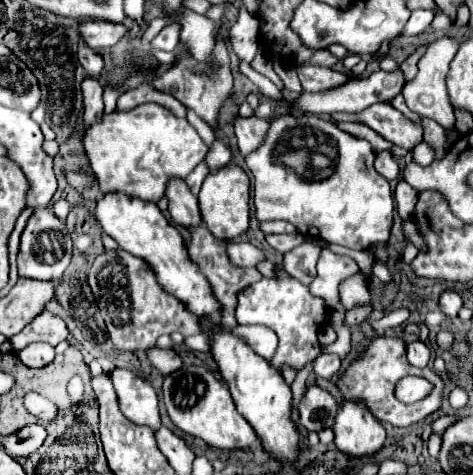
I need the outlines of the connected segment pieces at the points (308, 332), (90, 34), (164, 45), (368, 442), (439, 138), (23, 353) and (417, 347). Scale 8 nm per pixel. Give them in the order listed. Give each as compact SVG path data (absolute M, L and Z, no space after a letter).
M276 266L272 278L262 278L260 282L238 292L236 320L240 324L266 324L270 330L274 330L280 338L280 344L270 362L278 370L282 364L302 370L306 362L314 360L322 352L318 344L318 326L328 322L328 306L322 298L312 296L310 288L290 276L284 266Z
M84 22L80 24L80 36L90 48L110 48L122 40L122 36L128 32L124 24L112 24L112 22Z
M170 24L152 40L152 48L174 50L178 46L178 42L180 42L180 26L178 24Z
M344 400L334 424L336 446L350 456L374 454L384 446L382 422L360 402Z
M422 118L422 128L424 128L424 142L436 148L436 158L442 158L446 154L446 140L444 140L446 130L430 118Z
M40 342L26 346L24 350L20 350L16 354L30 368L42 368L54 360L54 348L50 344L40 344Z
M420 340L408 344L408 362L416 368L426 368L430 360L430 350L426 344L422 344Z

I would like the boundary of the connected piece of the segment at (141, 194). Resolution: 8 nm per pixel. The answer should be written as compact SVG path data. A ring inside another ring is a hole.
M148 102L126 112L102 114L84 134L84 148L100 182L100 192L122 192L132 198L158 202L170 178L186 178L200 164L208 146L186 118L176 118L168 108Z

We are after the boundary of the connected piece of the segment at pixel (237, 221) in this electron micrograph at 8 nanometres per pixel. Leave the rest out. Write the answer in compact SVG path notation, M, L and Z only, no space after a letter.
M228 164L224 168L208 174L208 178L204 180L202 190L198 194L198 202L200 202L202 220L212 234L216 234L218 238L230 240L230 238L236 238L248 230L248 212L250 212L248 188L250 188L248 174L236 164Z

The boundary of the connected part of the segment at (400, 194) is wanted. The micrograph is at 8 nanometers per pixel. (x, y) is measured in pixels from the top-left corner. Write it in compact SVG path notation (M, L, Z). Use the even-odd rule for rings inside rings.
M398 180L396 190L394 190L394 198L396 198L396 210L402 220L412 216L412 210L416 206L416 196L418 196L418 192L406 180Z

